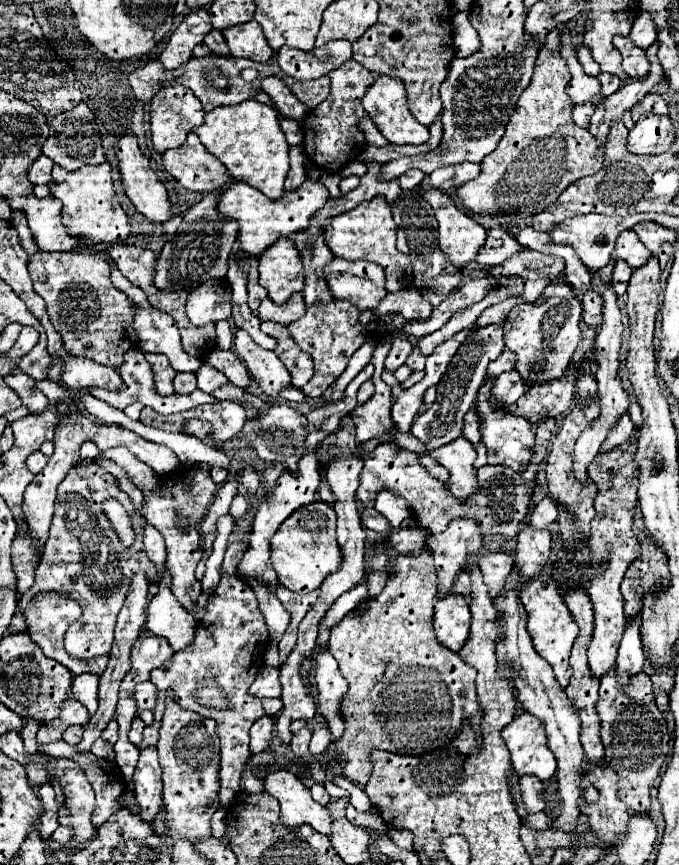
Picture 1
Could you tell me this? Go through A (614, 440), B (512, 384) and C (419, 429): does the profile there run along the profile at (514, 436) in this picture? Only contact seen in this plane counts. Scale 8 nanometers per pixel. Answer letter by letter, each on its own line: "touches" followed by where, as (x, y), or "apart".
A: apart
B: touches (490, 400)
C: touches (479, 389)

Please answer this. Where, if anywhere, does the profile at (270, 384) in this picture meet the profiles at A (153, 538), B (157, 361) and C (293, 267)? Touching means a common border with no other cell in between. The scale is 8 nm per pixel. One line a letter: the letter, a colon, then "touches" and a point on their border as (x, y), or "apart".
A: apart
B: apart
C: apart

